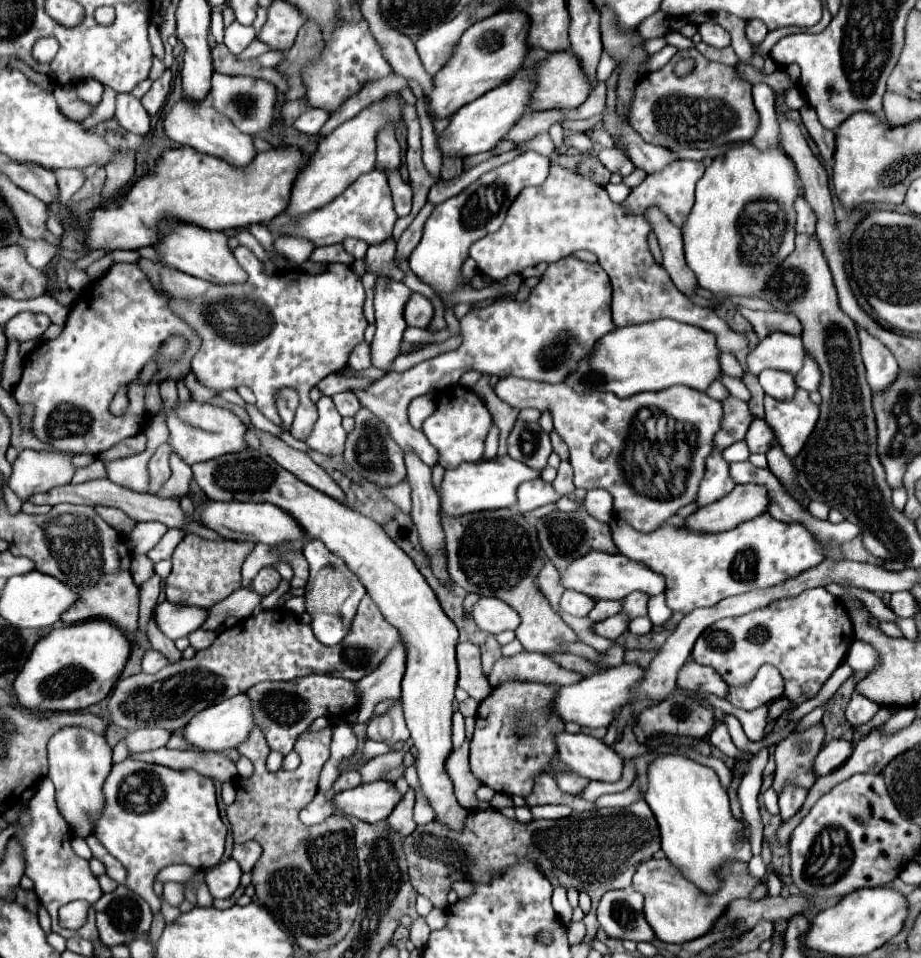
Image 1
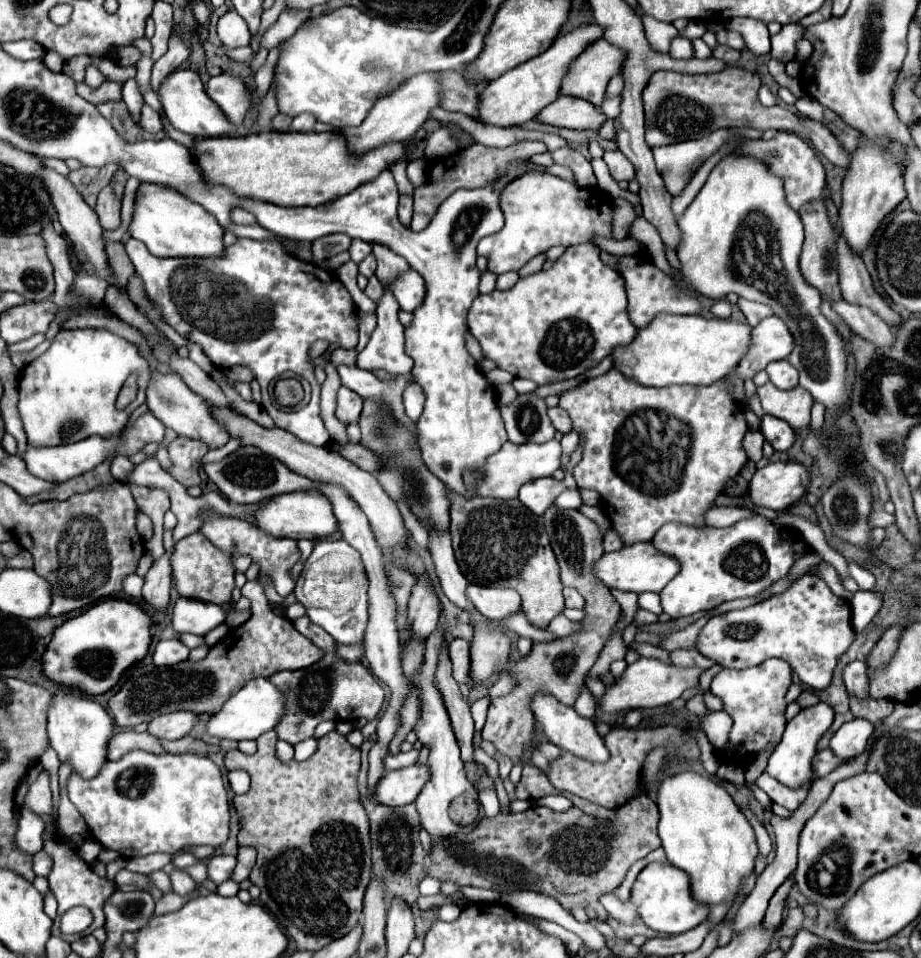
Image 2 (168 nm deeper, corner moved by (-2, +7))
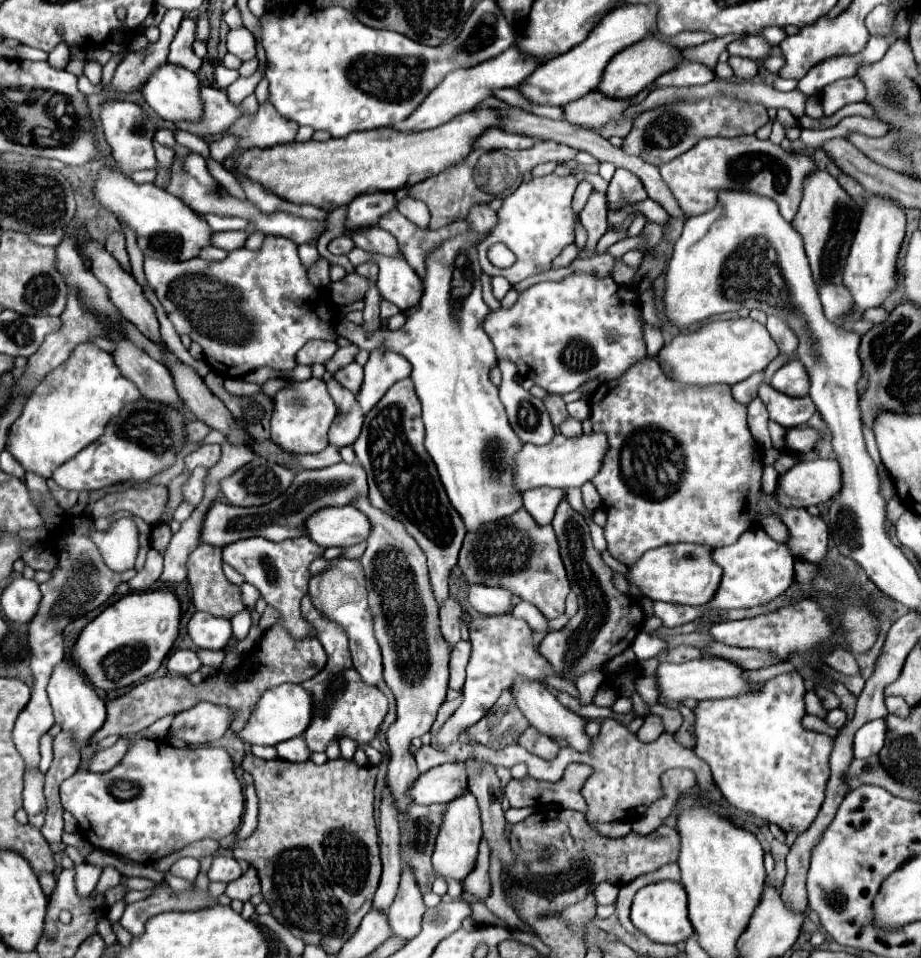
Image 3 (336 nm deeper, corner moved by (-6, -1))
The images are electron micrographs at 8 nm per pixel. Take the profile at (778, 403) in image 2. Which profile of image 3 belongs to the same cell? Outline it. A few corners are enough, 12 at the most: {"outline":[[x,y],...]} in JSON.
{"outline":[[769,384],[759,398],[783,428],[805,426],[815,414],[809,396],[791,398]]}

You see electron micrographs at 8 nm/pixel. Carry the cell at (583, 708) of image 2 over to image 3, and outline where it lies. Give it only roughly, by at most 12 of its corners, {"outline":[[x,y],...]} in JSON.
{"outline":[[601,670],[583,674],[577,680],[579,702],[591,704],[599,684],[605,680]]}

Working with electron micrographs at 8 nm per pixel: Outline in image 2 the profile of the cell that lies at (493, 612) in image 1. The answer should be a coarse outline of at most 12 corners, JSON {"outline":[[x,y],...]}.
{"outline":[[467,586],[483,616],[501,620],[521,608],[513,588]]}

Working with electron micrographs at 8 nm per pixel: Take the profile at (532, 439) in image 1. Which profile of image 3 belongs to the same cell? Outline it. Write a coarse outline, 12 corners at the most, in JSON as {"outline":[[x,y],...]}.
{"outline":[[515,380],[499,394],[511,428],[525,444],[551,442],[555,428],[543,400]]}

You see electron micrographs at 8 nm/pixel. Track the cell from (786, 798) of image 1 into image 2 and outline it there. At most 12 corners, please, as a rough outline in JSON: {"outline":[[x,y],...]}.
{"outline":[[825,702],[785,728],[767,770],[785,786],[811,776],[817,742],[833,724]]}

